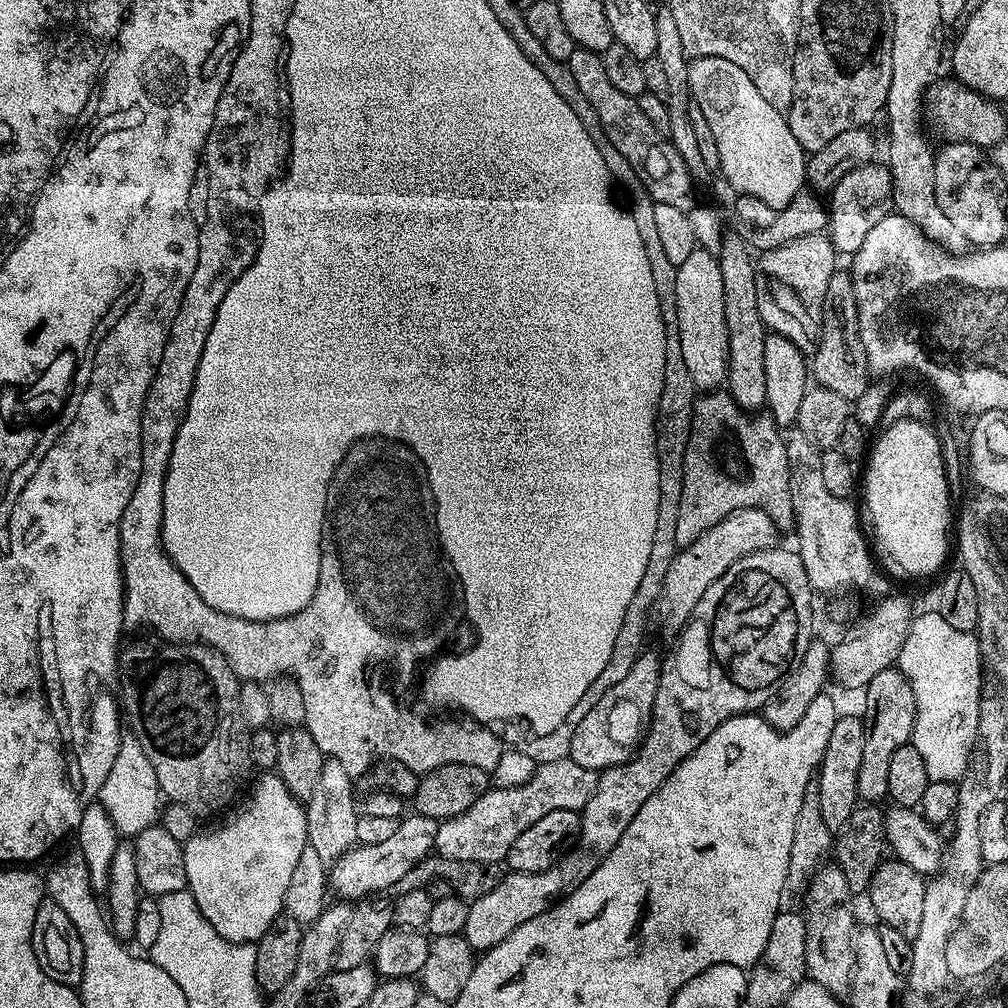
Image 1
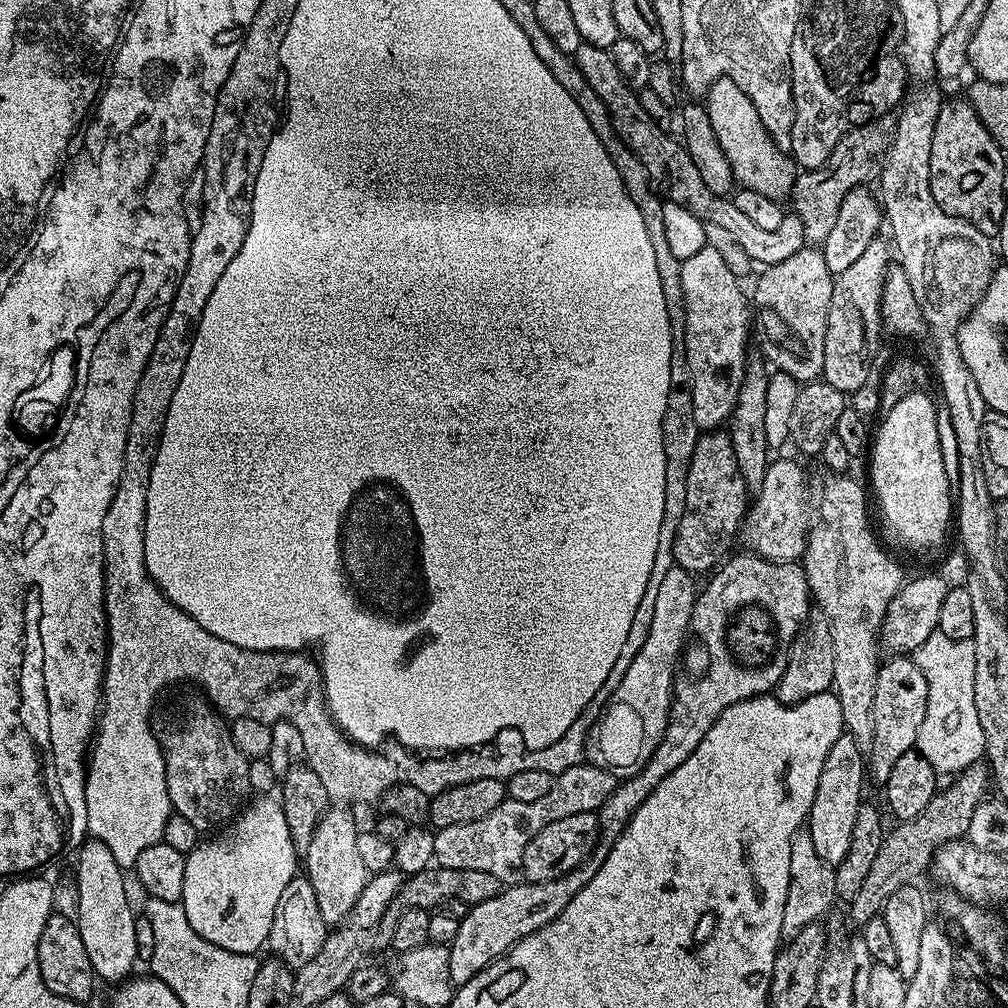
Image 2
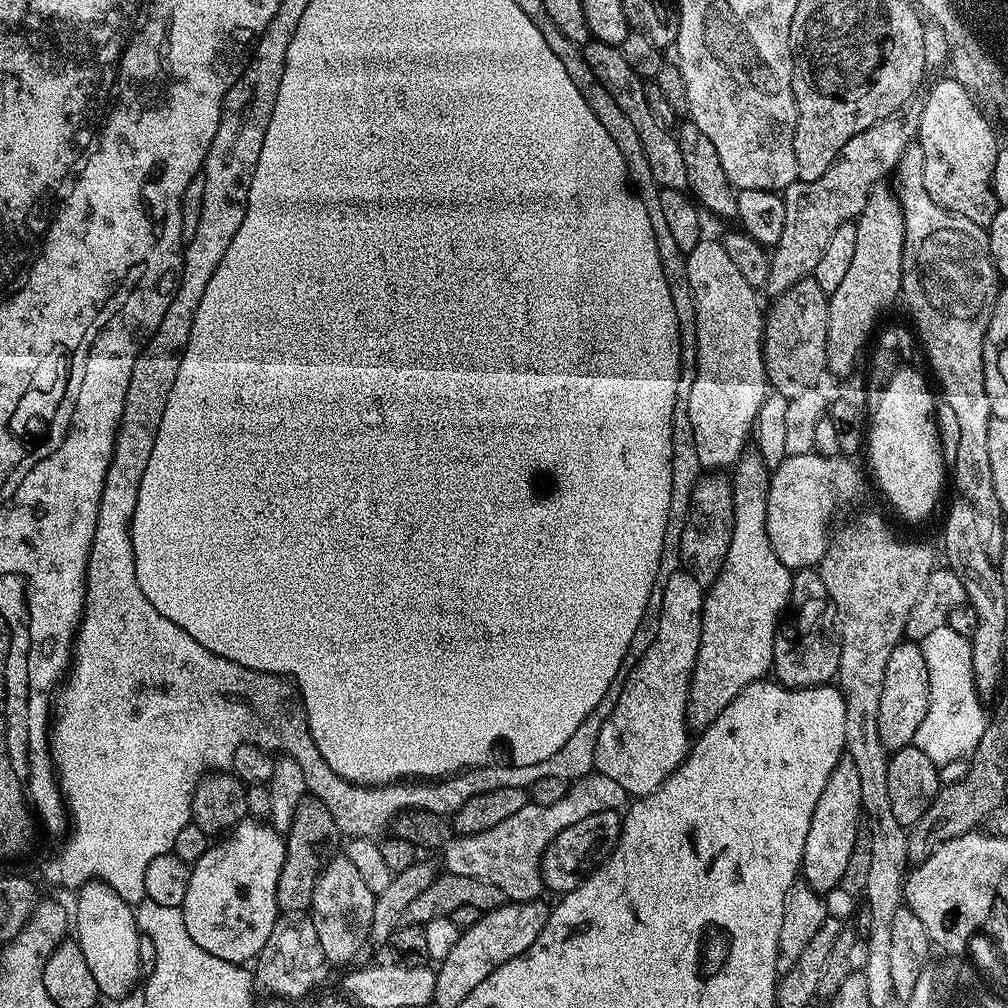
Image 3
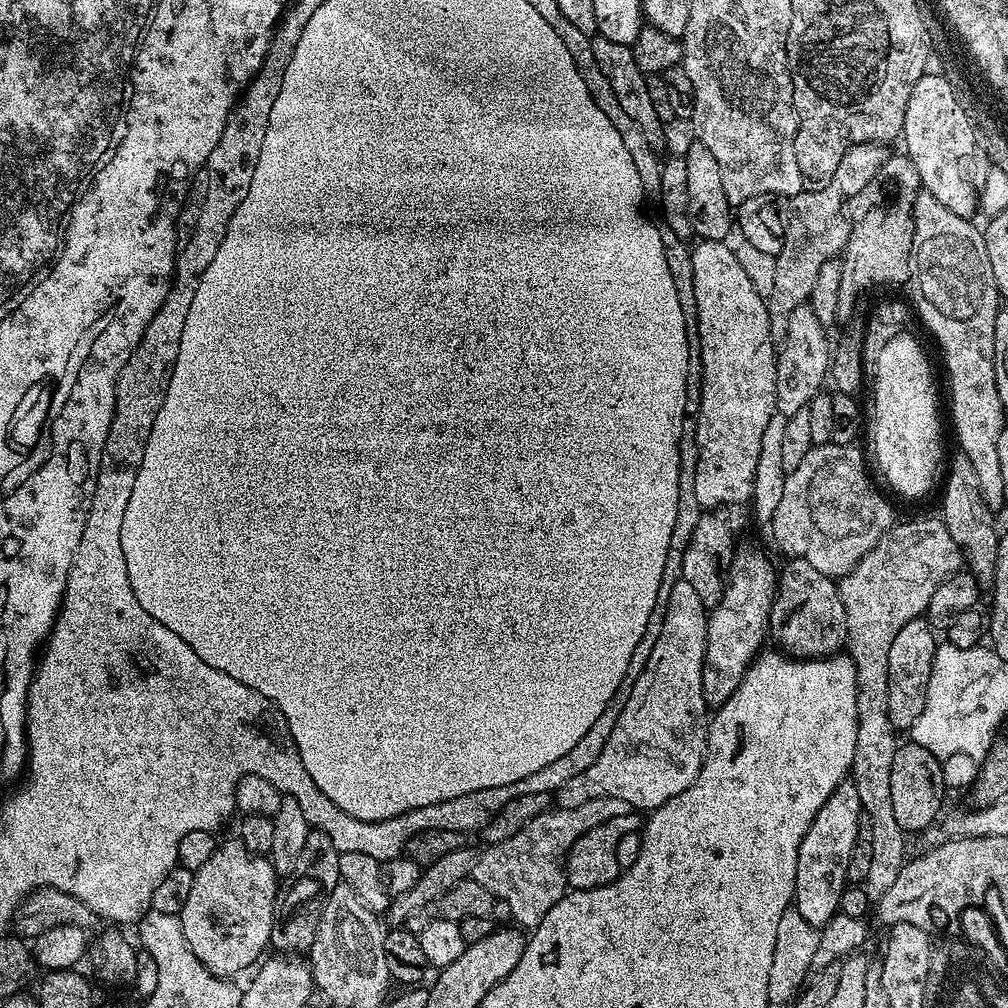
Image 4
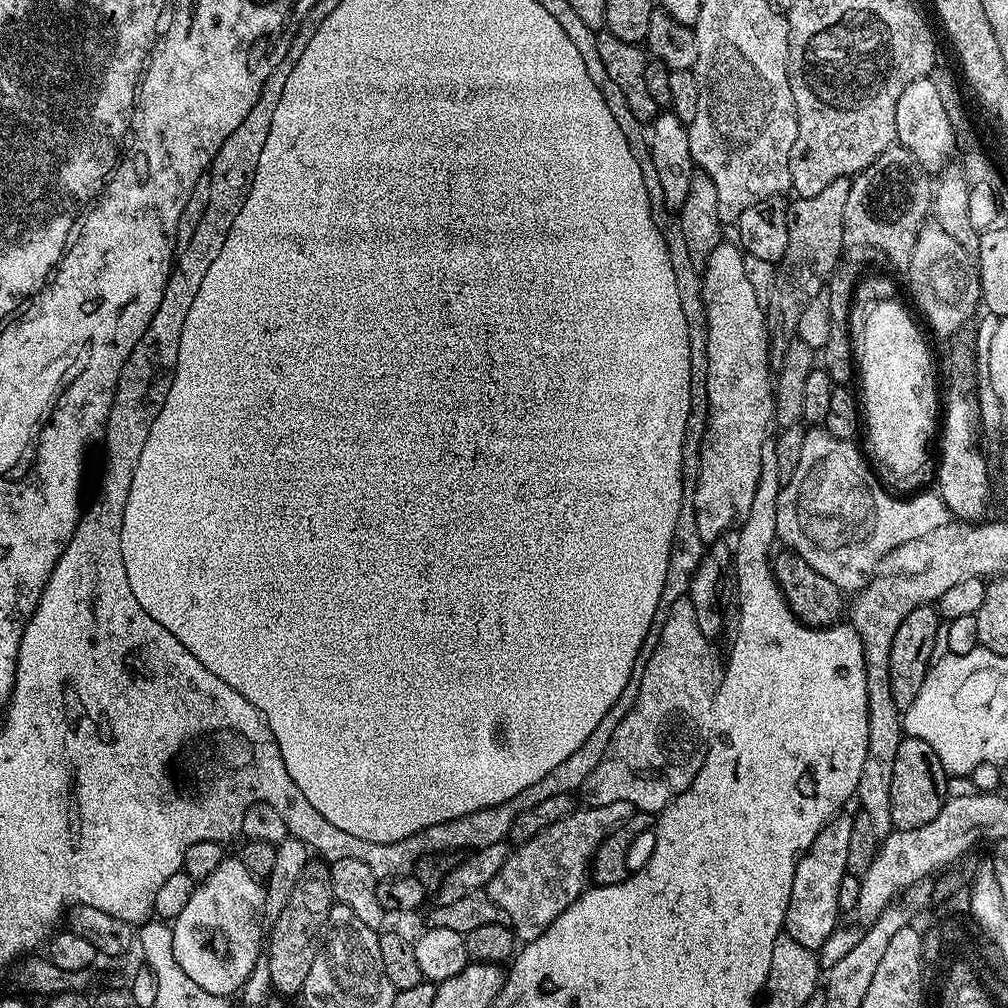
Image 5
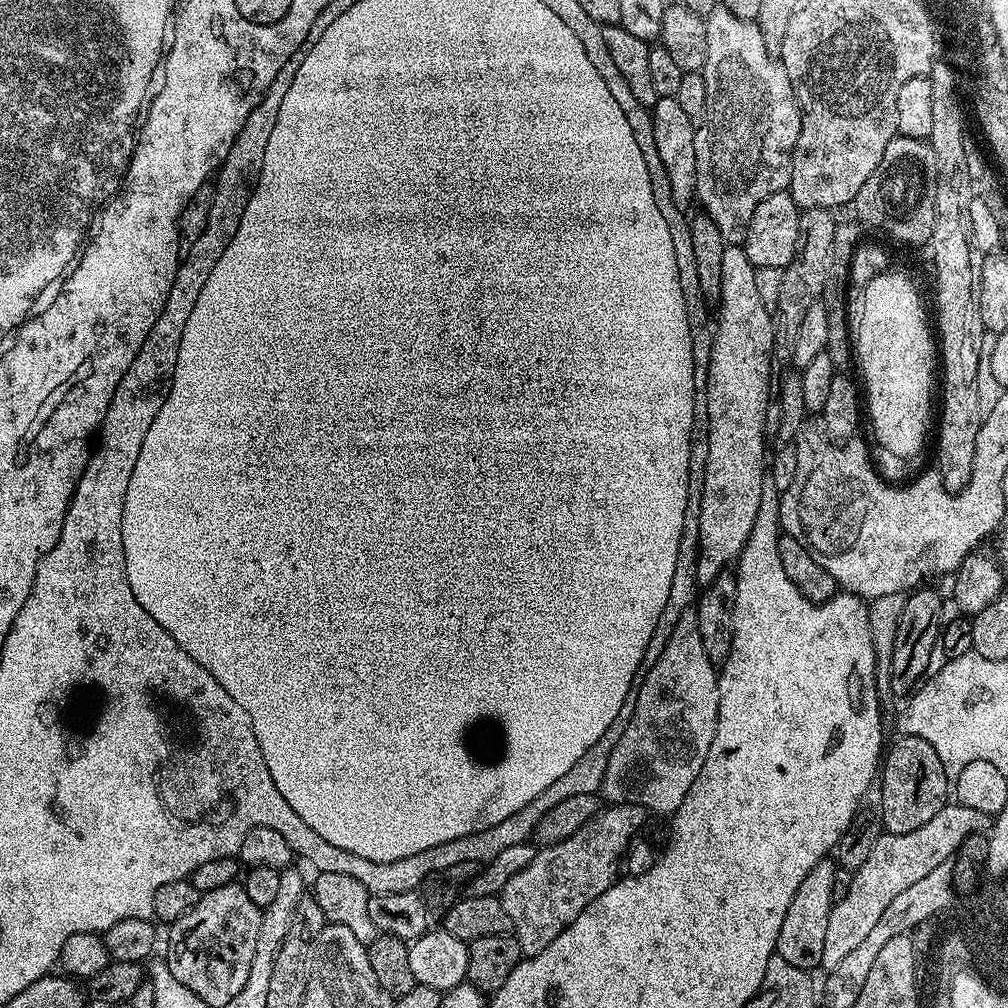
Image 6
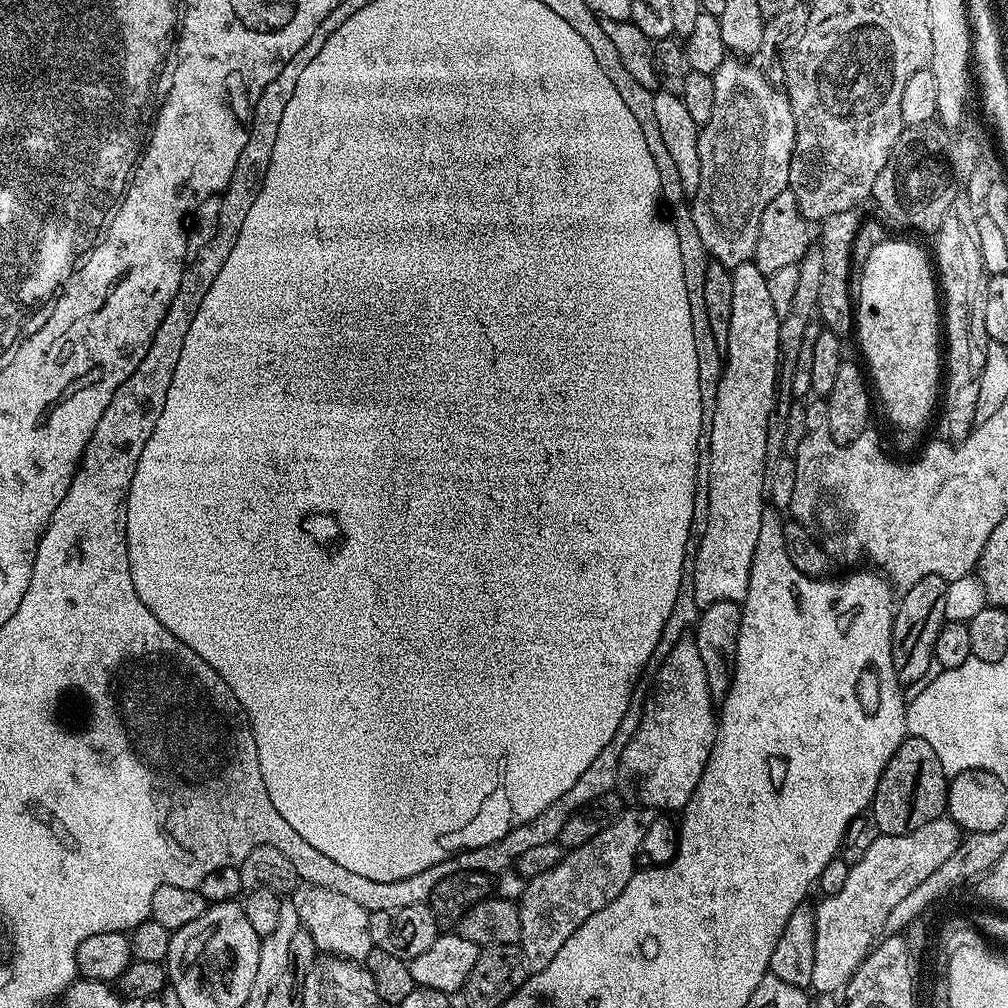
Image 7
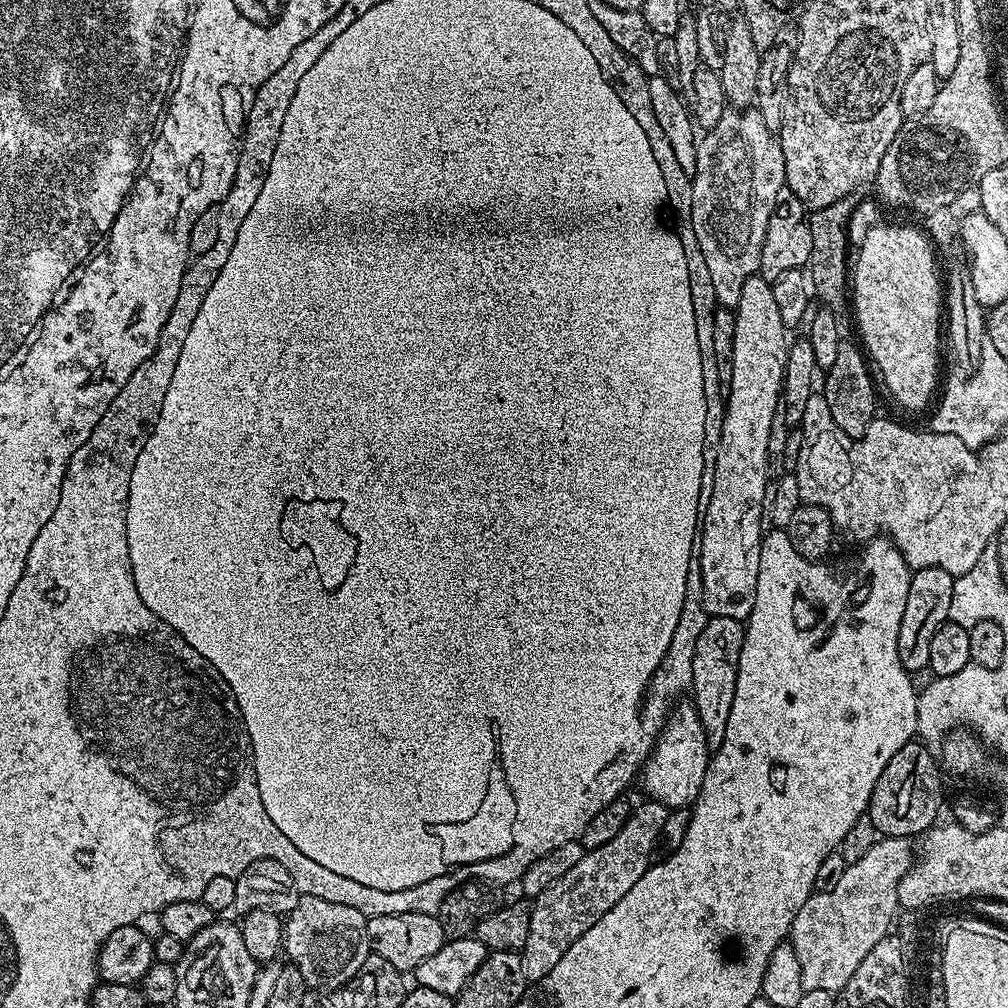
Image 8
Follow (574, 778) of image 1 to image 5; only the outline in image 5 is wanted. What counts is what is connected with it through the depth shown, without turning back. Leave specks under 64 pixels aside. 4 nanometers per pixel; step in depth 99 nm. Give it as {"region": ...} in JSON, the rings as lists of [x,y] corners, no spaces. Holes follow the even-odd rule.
{"region":[[[610,802],[610,806],[577,807],[569,816],[562,817],[548,828],[544,828],[534,838],[517,843],[508,853],[501,869],[487,884],[486,891],[497,908],[510,921],[510,927],[520,942],[537,940],[579,896],[585,895],[590,884],[592,859],[596,857],[598,846],[617,828],[631,818],[634,809],[630,802]]]}

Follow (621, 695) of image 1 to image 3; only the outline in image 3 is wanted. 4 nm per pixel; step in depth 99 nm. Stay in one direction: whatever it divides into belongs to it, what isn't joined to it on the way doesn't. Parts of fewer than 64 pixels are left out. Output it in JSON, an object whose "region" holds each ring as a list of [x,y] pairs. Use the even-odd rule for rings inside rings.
{"region":[[[683,570],[670,574],[668,580],[667,595],[664,596],[664,614],[660,625],[660,637],[656,640],[655,647],[648,652],[648,656],[644,657],[643,664],[636,669],[635,675],[632,676],[631,683],[628,684],[627,691],[620,700],[620,708],[616,709],[615,716],[608,721],[608,725],[604,728],[604,733],[596,739],[596,758],[594,761],[595,771],[602,773],[606,778],[614,778],[614,782],[618,782],[618,786],[622,786],[622,790],[628,792],[629,797],[643,798],[652,795],[653,792],[659,790],[660,785],[667,782],[670,774],[674,774],[674,770],[684,763],[690,751],[690,729],[688,726],[688,695],[690,694],[690,686],[692,685],[692,671],[696,665],[698,658],[698,646],[702,638],[702,610],[704,609],[704,598],[706,595],[705,585],[698,583],[689,572]]]}

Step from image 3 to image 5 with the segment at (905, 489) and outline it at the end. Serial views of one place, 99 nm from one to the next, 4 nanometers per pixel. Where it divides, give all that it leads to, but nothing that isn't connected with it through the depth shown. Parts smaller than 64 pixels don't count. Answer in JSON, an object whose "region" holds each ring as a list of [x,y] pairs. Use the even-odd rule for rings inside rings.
{"region":[[[899,299],[880,301],[868,309],[863,317],[864,333],[860,336],[860,344],[858,340],[858,380],[860,376],[860,384],[864,387],[864,396],[862,392],[862,420],[868,424],[868,444],[872,447],[872,452],[876,455],[876,460],[880,464],[885,464],[890,471],[896,476],[912,476],[915,472],[920,472],[924,468],[924,463],[928,460],[928,451],[933,451],[934,441],[938,436],[938,413],[942,408],[942,400],[936,396],[936,372],[932,369],[932,352],[928,349],[928,344],[924,341],[924,336],[920,333],[920,328],[916,325],[917,317],[911,311],[907,312],[902,305],[899,304]]]}

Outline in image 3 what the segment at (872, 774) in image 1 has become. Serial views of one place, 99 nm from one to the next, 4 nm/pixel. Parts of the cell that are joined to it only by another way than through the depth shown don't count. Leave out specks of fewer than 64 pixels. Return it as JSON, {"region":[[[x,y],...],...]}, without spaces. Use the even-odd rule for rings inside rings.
{"region":[[[901,642],[890,653],[890,662],[886,662],[886,678],[882,678],[882,702],[878,702],[878,738],[890,754],[899,748],[912,744],[922,718],[930,702],[930,678],[926,670],[926,658],[922,658],[919,643]]]}

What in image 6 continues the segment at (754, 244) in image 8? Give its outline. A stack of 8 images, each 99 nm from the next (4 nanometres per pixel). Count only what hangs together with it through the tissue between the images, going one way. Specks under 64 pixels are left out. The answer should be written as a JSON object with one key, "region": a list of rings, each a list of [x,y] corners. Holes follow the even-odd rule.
{"region":[[[717,6],[712,12],[707,13],[706,23],[708,25],[706,58],[704,59],[704,67],[702,69],[702,75],[706,82],[706,114],[704,115],[703,123],[695,129],[696,141],[694,142],[694,154],[696,155],[696,199],[699,207],[705,208],[703,211],[707,214],[707,217],[714,223],[717,223],[720,228],[723,228],[726,236],[732,237],[732,239],[740,239],[741,235],[748,231],[750,218],[762,201],[770,198],[770,194],[785,191],[792,183],[792,151],[798,142],[802,113],[794,90],[790,86],[790,78],[786,74],[784,65],[779,63],[777,57],[772,56],[766,50],[763,35],[760,33],[760,27],[756,22],[743,20],[740,17],[736,17],[728,8]]]}

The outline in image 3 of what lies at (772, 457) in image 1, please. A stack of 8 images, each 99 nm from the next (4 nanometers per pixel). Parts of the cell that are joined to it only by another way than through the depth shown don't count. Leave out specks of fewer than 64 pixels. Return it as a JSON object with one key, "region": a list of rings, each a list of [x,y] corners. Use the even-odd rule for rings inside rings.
{"region":[[[704,474],[692,490],[692,505],[688,521],[680,539],[680,562],[683,571],[689,572],[698,583],[711,586],[722,570],[726,554],[730,550],[730,538],[738,522],[737,497],[732,494],[732,482],[724,474]]]}

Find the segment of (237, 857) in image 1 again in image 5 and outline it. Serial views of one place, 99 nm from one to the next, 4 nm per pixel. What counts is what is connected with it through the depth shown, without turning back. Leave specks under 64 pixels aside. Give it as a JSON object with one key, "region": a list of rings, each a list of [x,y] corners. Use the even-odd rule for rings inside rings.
{"region":[[[226,858],[210,874],[210,878],[199,881],[190,894],[190,903],[182,909],[182,914],[171,925],[173,932],[172,952],[178,966],[186,976],[202,986],[207,993],[215,996],[231,997],[231,992],[239,993],[248,975],[262,958],[262,941],[266,936],[266,917],[264,914],[264,884],[257,880],[238,858]]]}

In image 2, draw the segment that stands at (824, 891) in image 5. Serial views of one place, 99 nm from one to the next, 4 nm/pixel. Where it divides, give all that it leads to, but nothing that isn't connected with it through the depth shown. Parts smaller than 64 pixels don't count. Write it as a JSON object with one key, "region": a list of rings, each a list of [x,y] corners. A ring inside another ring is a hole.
{"region":[[[847,734],[836,737],[836,744],[830,746],[826,754],[826,762],[820,767],[820,785],[818,790],[812,793],[812,807],[810,809],[810,831],[814,850],[822,858],[822,862],[830,865],[837,865],[846,858],[846,850],[850,850],[850,834],[854,834],[854,818],[858,818],[858,806],[865,799],[864,780],[866,784],[866,752],[858,746],[858,742]]]}

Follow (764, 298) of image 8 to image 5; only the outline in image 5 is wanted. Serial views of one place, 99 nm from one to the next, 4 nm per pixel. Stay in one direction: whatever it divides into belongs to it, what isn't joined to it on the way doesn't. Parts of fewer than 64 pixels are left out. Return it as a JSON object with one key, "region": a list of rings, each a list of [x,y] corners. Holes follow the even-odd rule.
{"region":[[[736,244],[720,248],[712,256],[705,281],[705,295],[708,297],[709,319],[711,321],[711,392],[712,417],[704,446],[704,460],[695,474],[696,489],[690,492],[690,509],[697,518],[698,533],[704,542],[716,542],[723,532],[737,527],[747,517],[758,490],[758,474],[762,458],[762,442],[769,439],[768,423],[774,420],[774,380],[768,370],[767,328],[764,322],[764,308],[754,294],[754,286],[746,278],[745,253]]]}

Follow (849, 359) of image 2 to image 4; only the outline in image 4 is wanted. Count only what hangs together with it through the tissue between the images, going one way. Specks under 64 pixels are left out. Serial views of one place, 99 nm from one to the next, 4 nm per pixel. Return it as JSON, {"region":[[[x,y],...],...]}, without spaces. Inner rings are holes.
{"region":[[[906,154],[900,156],[889,155],[878,166],[878,174],[858,190],[858,194],[850,201],[850,219],[852,229],[848,235],[848,241],[842,253],[840,265],[842,266],[842,286],[838,286],[838,310],[840,314],[848,314],[855,306],[856,299],[863,292],[868,292],[871,288],[880,288],[883,284],[907,285],[910,275],[910,261],[912,258],[912,243],[916,227],[914,226],[914,202],[916,193],[921,191],[922,185],[918,178],[918,170],[914,162]]]}

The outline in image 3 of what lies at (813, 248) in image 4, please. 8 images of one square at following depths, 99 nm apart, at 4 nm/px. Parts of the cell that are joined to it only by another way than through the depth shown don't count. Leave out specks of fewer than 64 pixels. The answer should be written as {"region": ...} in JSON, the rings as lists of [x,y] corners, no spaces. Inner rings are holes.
{"region":[[[887,116],[884,120],[879,120],[874,126],[862,130],[862,134],[854,134],[846,146],[842,146],[840,156],[822,174],[822,178],[817,180],[796,179],[789,188],[783,189],[784,205],[786,206],[786,226],[782,230],[782,238],[770,252],[770,263],[772,273],[768,275],[767,291],[772,291],[773,297],[782,295],[790,286],[794,286],[800,280],[809,279],[815,273],[818,262],[822,258],[822,253],[826,250],[826,242],[830,242],[838,226],[855,221],[860,215],[860,211],[866,206],[866,198],[873,188],[881,183],[884,175],[895,173],[896,163],[902,158],[902,154],[907,150],[911,140],[908,139],[908,128],[900,124],[895,116]]]}

